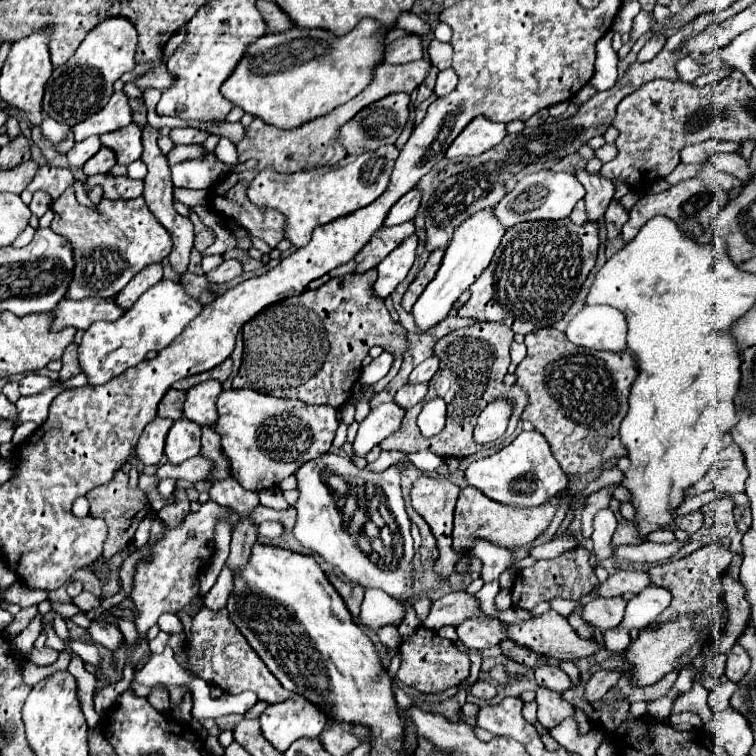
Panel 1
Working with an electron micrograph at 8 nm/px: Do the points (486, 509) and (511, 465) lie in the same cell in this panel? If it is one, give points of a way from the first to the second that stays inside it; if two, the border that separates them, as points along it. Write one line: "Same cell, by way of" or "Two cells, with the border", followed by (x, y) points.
Two cells, with the border (469, 486), (483, 492), (484, 496), (496, 501), (496, 504), (521, 509), (538, 508), (539, 505), (546, 504), (547, 501), (552, 500), (557, 495)

